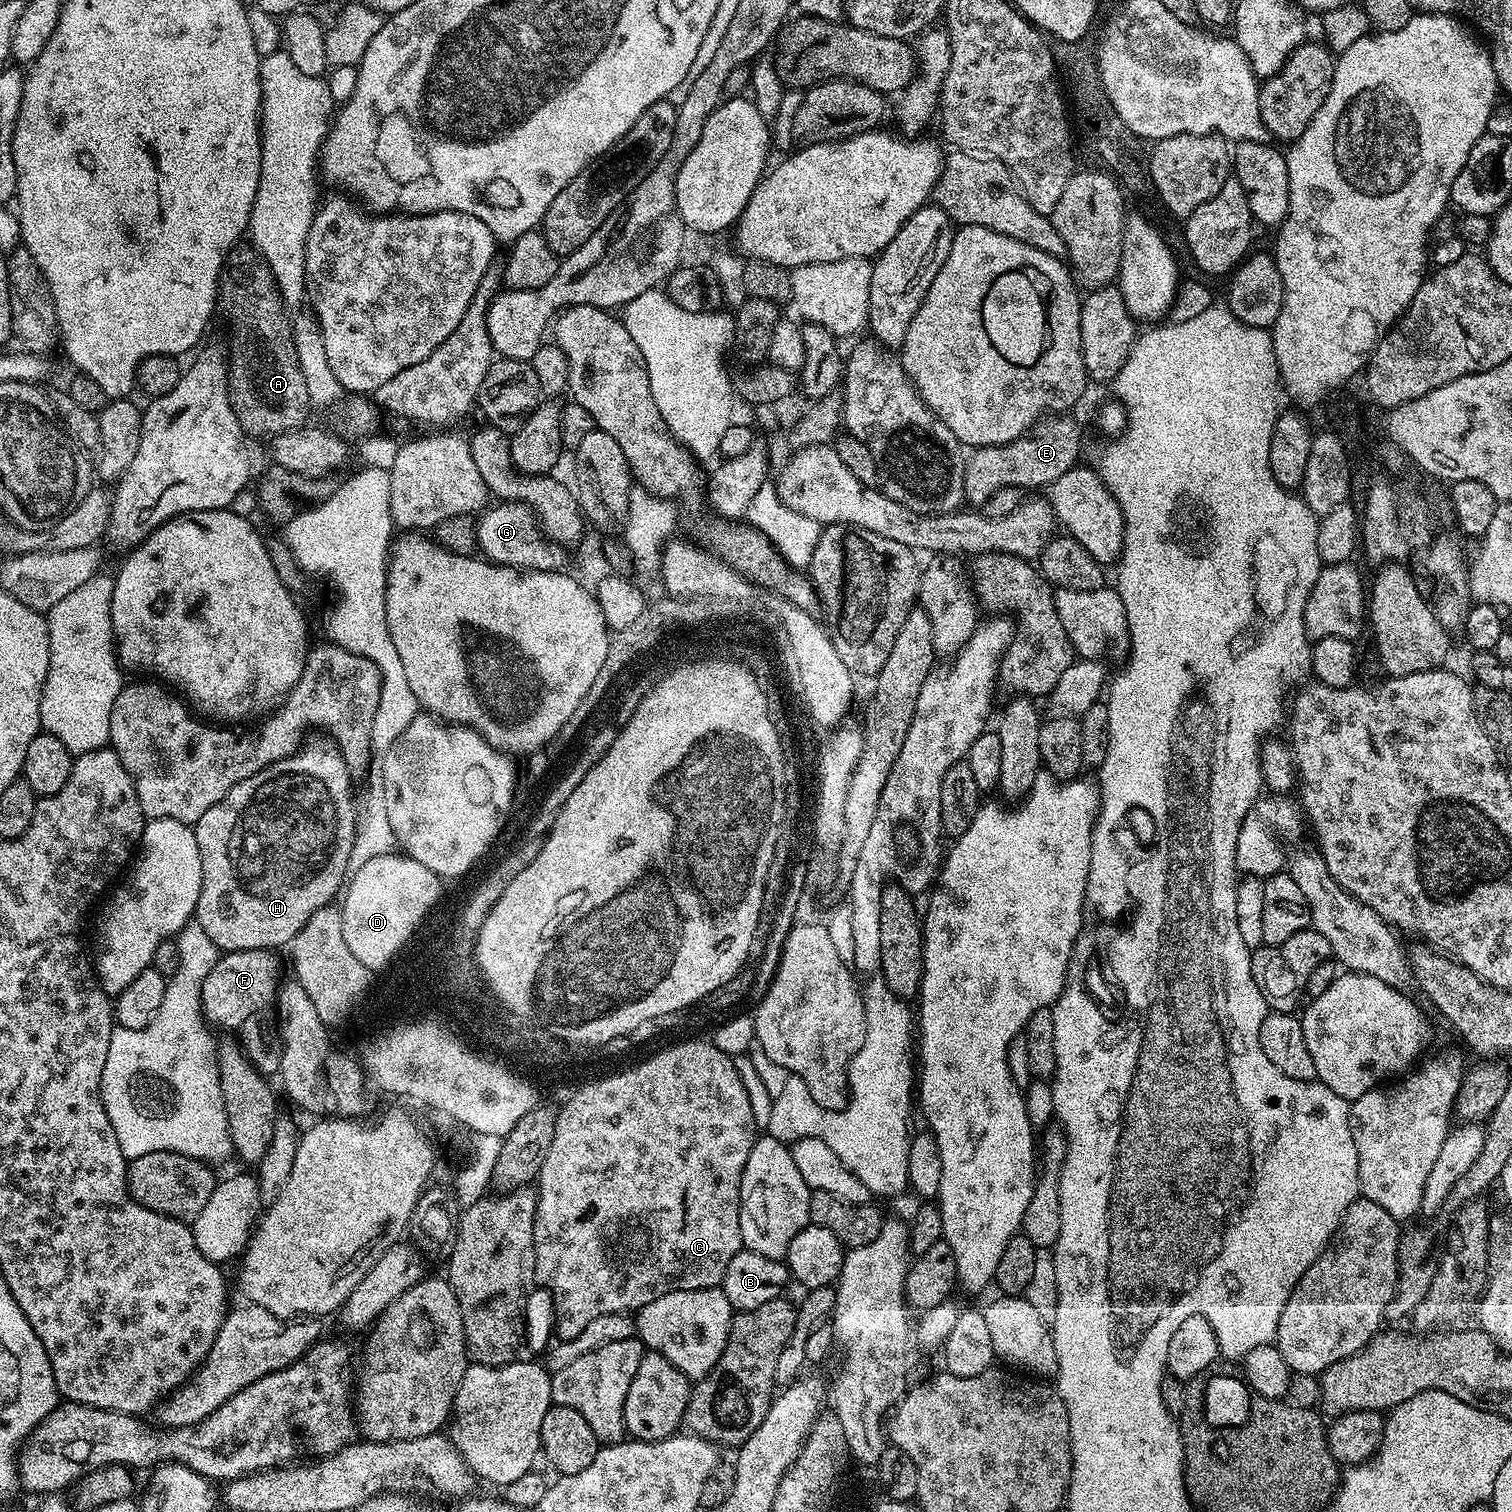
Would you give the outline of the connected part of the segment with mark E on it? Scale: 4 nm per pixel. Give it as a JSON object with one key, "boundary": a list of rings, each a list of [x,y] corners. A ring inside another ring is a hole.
{"boundary":[[[1068,414],[1041,418],[1017,440],[975,449],[964,462],[964,499],[969,505],[984,506],[1003,488],[1040,488],[1077,467],[1080,456],[1080,424]]]}

